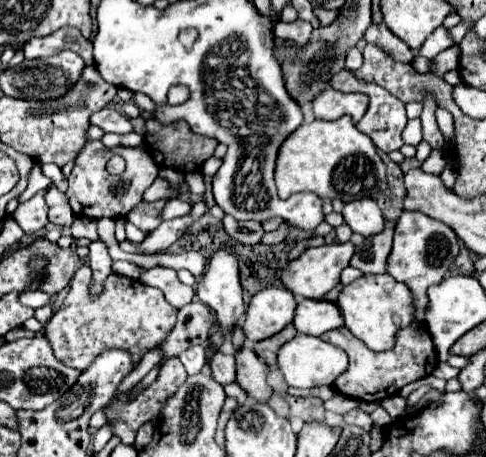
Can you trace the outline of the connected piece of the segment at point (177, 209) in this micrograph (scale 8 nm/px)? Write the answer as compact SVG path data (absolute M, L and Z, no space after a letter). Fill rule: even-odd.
M170 199L166 205L164 205L164 209L162 209L162 213L160 213L160 219L162 221L168 221L168 219L174 219L174 217L180 217L180 213L184 213L184 201L180 201L180 199Z

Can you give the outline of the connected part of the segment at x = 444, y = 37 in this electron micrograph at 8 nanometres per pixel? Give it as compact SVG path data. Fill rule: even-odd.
M438 27L436 33L430 35L426 39L426 43L420 47L420 55L428 57L428 59L434 59L438 53L442 53L444 49L448 49L450 45L454 45L454 41L450 39L450 35L446 33L444 27Z

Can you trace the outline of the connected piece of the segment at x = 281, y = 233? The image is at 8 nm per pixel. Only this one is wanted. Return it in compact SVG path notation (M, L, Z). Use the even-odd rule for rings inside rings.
M284 221L282 225L280 225L280 229L278 231L270 231L270 233L264 233L264 237L262 237L262 243L264 245L278 245L278 243L282 243L286 237L288 237L288 233L290 233L290 225Z

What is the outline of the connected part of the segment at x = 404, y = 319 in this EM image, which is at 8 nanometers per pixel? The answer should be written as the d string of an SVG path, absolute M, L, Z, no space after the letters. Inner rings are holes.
M362 275L340 291L336 305L340 307L344 325L350 329L350 333L364 341L372 351L390 349L394 345L396 331L410 325L416 313L412 309L410 289L406 289L406 285L400 281L394 281L390 275Z

